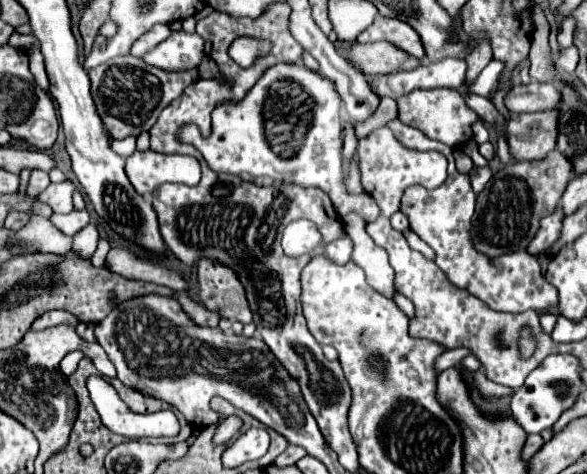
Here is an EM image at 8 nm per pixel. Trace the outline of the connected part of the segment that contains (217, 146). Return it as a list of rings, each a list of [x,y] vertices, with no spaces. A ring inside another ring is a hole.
[[[279,63],[265,71],[265,75],[247,91],[247,95],[237,103],[219,103],[211,114],[211,137],[197,141],[197,149],[205,157],[207,165],[215,173],[231,173],[243,181],[266,183],[268,187],[280,187],[280,183],[317,187],[325,191],[339,217],[345,217],[349,211],[357,211],[367,223],[375,221],[379,207],[375,199],[367,193],[349,195],[345,189],[343,175],[343,157],[341,157],[341,97],[335,91],[335,85],[321,77],[319,73],[309,71],[305,65]]]

